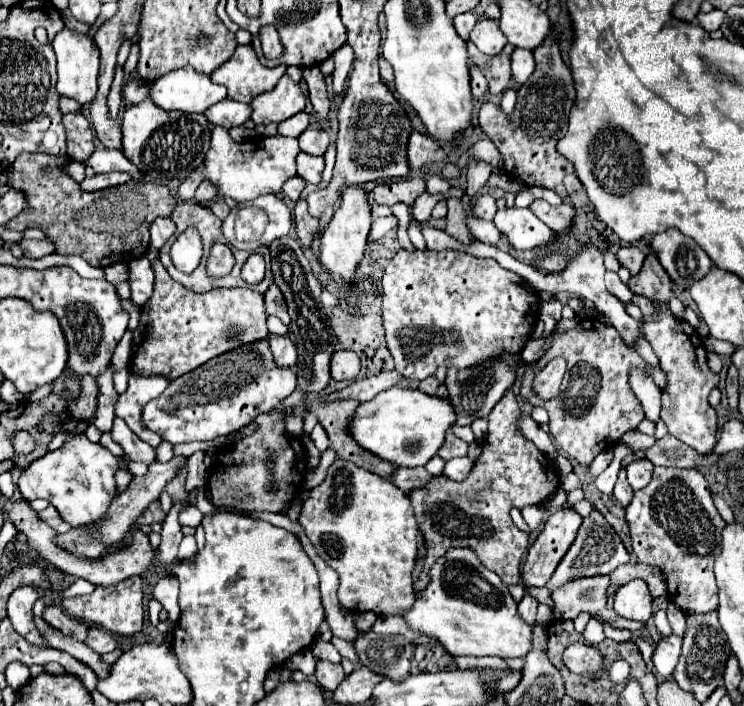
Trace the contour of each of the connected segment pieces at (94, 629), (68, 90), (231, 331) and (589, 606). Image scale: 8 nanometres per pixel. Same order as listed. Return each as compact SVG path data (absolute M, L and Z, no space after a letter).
M90 626L88 628L88 636L86 636L84 642L98 654L112 652L116 648L116 640L112 638L112 634L108 634L106 630L102 630L98 626Z
M64 28L52 40L52 48L58 60L58 84L56 84L58 94L76 100L80 106L90 104L98 90L96 82L98 82L98 66L100 66L100 56L94 40L90 40L86 34L74 34L68 28Z
M160 262L154 264L154 274L156 274L154 294L148 300L148 304L142 306L140 326L134 332L134 340L132 340L132 370L134 372L146 374L146 376L148 374L164 374L170 380L174 380L222 352L234 350L242 344L248 344L248 342L268 336L262 294L258 294L250 288L236 288L236 290L214 288L206 294L194 294L194 292L182 288L178 282L174 282L170 278L170 274L162 268Z
M600 576L570 580L570 584L552 592L552 600L554 600L554 616L560 618L562 614L562 620L574 620L580 612L590 612L600 622L608 622L614 628L626 628L630 632L644 628L644 624L636 620L626 620L618 616L614 610L608 610L604 606L606 600L600 598Z

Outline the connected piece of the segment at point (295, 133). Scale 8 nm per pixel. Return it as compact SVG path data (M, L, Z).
M298 112L290 120L284 120L282 124L278 124L278 134L298 138L308 128L308 124L310 124L310 116L306 112Z

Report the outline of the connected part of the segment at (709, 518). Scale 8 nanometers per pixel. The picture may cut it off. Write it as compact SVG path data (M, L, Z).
M656 466L654 476L650 484L638 492L634 492L634 498L630 506L626 508L626 520L630 526L632 546L634 554L640 564L656 566L662 570L666 584L668 584L668 600L678 606L684 614L702 614L702 612L714 612L718 610L718 590L714 580L714 562L722 552L722 530L726 522L718 514L712 494L708 490L708 482L704 476L696 470L682 470L682 468L666 468Z

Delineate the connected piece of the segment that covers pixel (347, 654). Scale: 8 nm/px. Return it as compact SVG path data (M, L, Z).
M336 636L330 642L336 646L336 650L340 652L340 656L349 659L354 665L360 665L358 654L356 654L356 650L354 650L352 644L348 644L348 642L344 642L342 638L336 638Z

